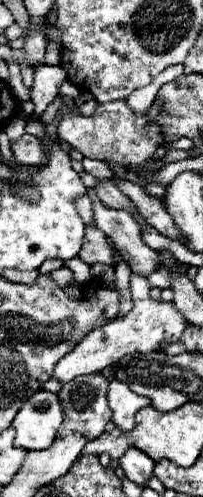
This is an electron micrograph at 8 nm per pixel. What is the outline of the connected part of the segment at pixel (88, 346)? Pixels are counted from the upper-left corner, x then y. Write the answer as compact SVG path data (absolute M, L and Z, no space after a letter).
M132 273L130 275L130 287L132 287L132 301L134 309L124 317L116 321L108 321L104 327L90 331L70 355L62 357L54 369L54 377L58 377L62 383L68 383L76 375L86 375L86 373L100 373L102 369L110 367L112 363L118 363L122 355L128 355L132 351L156 351L160 345L166 341L178 341L184 327L186 319L182 319L180 311L174 307L174 303L164 303L164 301L152 301L148 299L148 279L144 275Z

